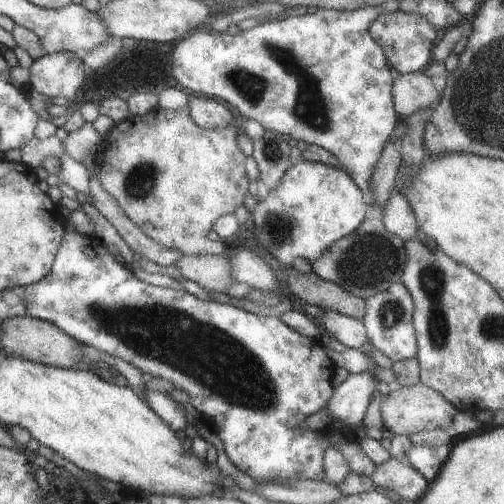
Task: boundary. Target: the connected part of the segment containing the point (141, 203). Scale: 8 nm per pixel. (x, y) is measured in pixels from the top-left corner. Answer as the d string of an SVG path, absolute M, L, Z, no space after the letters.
M156 107L144 115L130 115L115 123L106 134L94 157L97 177L102 188L148 238L165 247L176 246L186 255L222 255L227 245L211 241L206 235L217 218L234 213L242 206L249 192L245 171L247 156L238 147L238 132L238 127L231 123L217 129L202 128L190 118L187 107L178 110Z

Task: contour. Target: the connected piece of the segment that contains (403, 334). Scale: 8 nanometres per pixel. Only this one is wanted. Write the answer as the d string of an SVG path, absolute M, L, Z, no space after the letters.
M401 280L367 298L365 307L366 312L361 321L376 350L380 350L393 363L417 356L417 338L413 327L413 300Z

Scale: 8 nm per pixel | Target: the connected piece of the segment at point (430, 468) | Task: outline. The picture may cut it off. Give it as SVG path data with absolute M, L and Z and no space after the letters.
M411 445L404 459L431 483L441 471L450 451L448 445L437 447Z

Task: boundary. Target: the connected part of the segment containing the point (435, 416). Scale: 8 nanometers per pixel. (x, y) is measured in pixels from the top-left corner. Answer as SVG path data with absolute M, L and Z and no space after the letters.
M422 384L409 387L393 386L389 394L383 397L380 407L384 428L394 434L408 436L418 434L420 431L448 430L457 411L457 408L450 404L442 394Z

